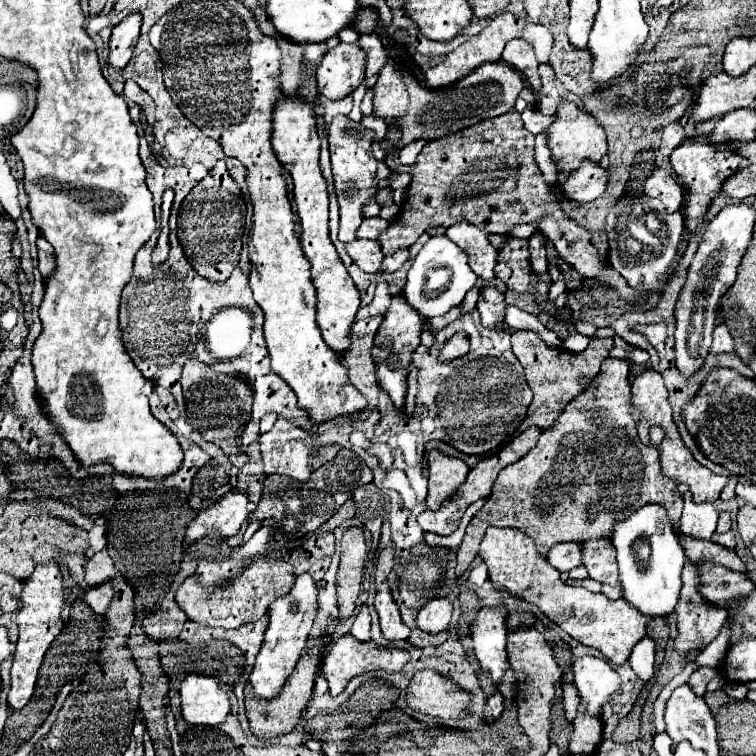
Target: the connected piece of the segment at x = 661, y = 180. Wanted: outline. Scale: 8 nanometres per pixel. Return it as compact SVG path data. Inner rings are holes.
M656 168L644 184L644 194L658 198L664 204L668 214L682 210L684 188L682 182L672 172Z

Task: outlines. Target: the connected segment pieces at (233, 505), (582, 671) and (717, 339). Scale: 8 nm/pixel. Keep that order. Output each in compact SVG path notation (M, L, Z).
M228 492L220 496L214 504L204 508L186 530L186 544L208 536L210 532L220 532L222 538L230 538L238 534L242 522L248 516L248 500L246 494Z
M580 656L572 662L574 684L590 714L604 714L604 706L620 686L620 676L594 656Z
M718 324L714 330L714 342L712 342L710 352L718 354L718 352L732 352L732 350L734 350L734 338L732 338L728 326Z

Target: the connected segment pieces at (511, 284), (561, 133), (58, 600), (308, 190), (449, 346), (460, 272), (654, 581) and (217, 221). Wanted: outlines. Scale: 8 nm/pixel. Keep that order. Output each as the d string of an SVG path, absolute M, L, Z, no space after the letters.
M510 236L508 244L498 250L498 264L494 274L502 278L508 288L524 294L528 282L532 278L532 268L529 261L528 240Z
M560 102L556 110L556 120L548 128L548 148L552 150L552 160L556 162L558 172L564 172L564 176L570 176L570 172L580 164L580 160L590 158L594 162L600 162L606 154L606 134L600 124L596 124L596 118L590 116L586 110L580 110L574 102Z
M50 562L50 564L38 564L36 566L34 574L28 580L24 580L20 604L22 604L18 608L20 636L16 642L16 652L14 652L12 672L10 672L12 688L8 692L8 704L12 708L22 708L30 700L42 658L44 658L48 646L52 644L54 636L58 636L58 632L62 630L60 612L64 606L64 586L62 586L62 574L60 574L58 564Z
M296 94L282 96L274 110L274 130L272 146L280 162L288 168L294 182L294 202L300 216L300 244L306 258L312 264L312 284L316 288L316 310L318 310L318 328L324 336L324 342L338 354L342 354L350 344L350 324L356 318L360 308L360 294L348 276L332 240L328 234L328 192L326 180L318 166L320 156L320 136L316 130L316 118L312 104L298 100Z
M456 332L440 350L440 360L454 360L460 358L464 352L468 352L468 338L464 332Z
M432 236L422 246L422 250L418 252L418 256L414 258L414 262L408 270L408 278L406 278L406 286L404 286L404 298L408 300L408 304L412 308L416 308L420 312L420 316L434 318L434 316L448 312L452 306L460 304L464 300L466 292L475 284L476 274L470 270L468 262L466 262L466 254L450 238Z
M648 504L614 528L612 544L618 550L622 596L644 616L670 616L680 600L684 552L660 506Z
M218 160L204 180L200 180L182 200L178 214L178 240L196 272L202 266L202 276L210 280L226 280L232 274L242 250L240 240L244 232L244 216L246 202L242 198L242 190L232 180L226 162Z

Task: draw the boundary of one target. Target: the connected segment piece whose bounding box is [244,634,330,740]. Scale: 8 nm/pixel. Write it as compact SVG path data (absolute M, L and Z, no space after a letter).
M326 634L324 638L320 638L320 642L310 650L310 654L304 654L304 656L296 662L292 674L290 674L288 680L284 682L284 686L282 686L282 690L278 692L278 696L270 698L270 700L266 700L266 698L256 698L256 696L252 694L252 688L250 688L250 686L246 688L246 698L244 698L244 702L246 702L246 716L248 716L248 722L250 722L252 732L254 732L258 738L266 740L266 738L272 738L272 736L288 734L288 732L292 732L292 728L298 724L300 712L306 708L308 700L312 698L312 686L314 686L314 680L316 680L318 670L320 670L320 656L318 656L318 654L320 654L320 650L324 648L324 644L326 644L328 638L330 638L330 634Z

